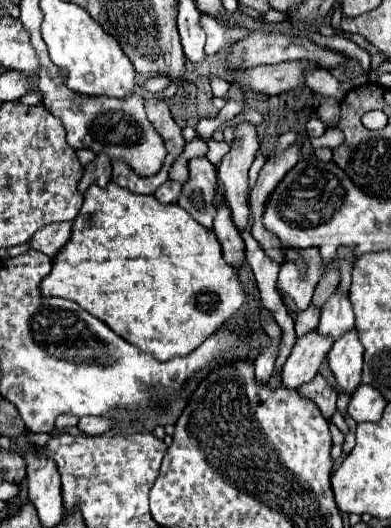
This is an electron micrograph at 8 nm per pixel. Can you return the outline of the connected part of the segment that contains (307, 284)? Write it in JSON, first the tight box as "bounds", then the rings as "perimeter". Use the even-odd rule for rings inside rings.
{"bounds":[278,249,322,311],"perimeter":[[[306,249],[302,251],[302,257],[308,263],[308,271],[306,277],[300,279],[300,269],[298,265],[286,261],[280,269],[280,277],[278,277],[278,291],[290,299],[294,299],[294,303],[298,305],[300,311],[304,311],[314,295],[314,289],[318,285],[320,279],[320,267],[322,267],[322,259],[318,257],[318,249]]]}

